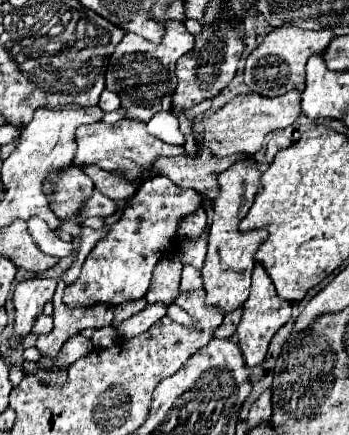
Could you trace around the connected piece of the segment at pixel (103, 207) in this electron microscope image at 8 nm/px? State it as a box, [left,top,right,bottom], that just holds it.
[79,191,119,219]

